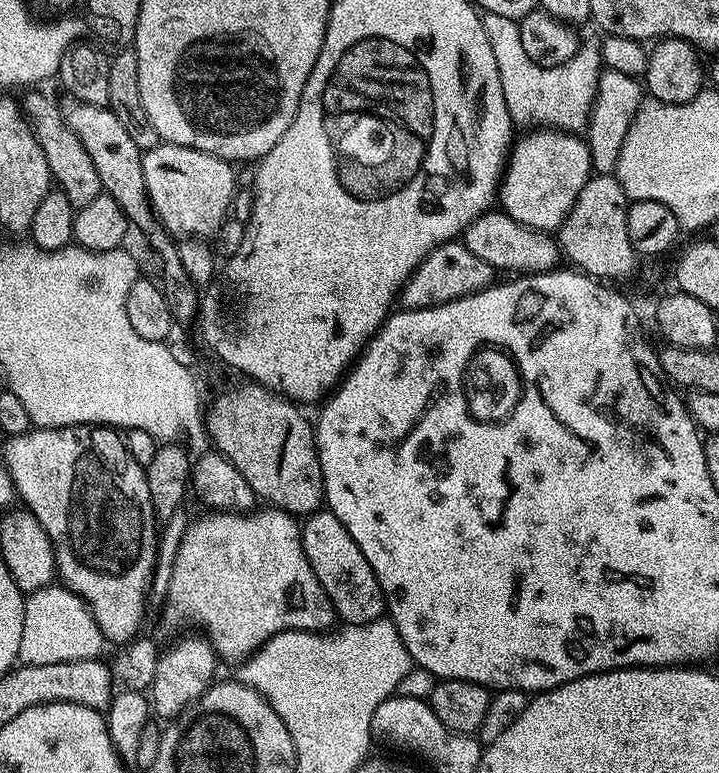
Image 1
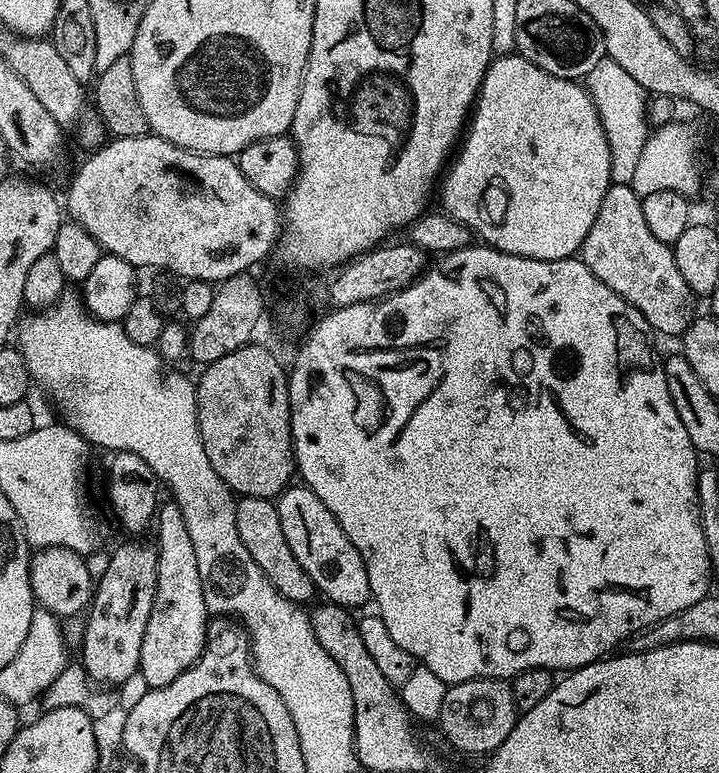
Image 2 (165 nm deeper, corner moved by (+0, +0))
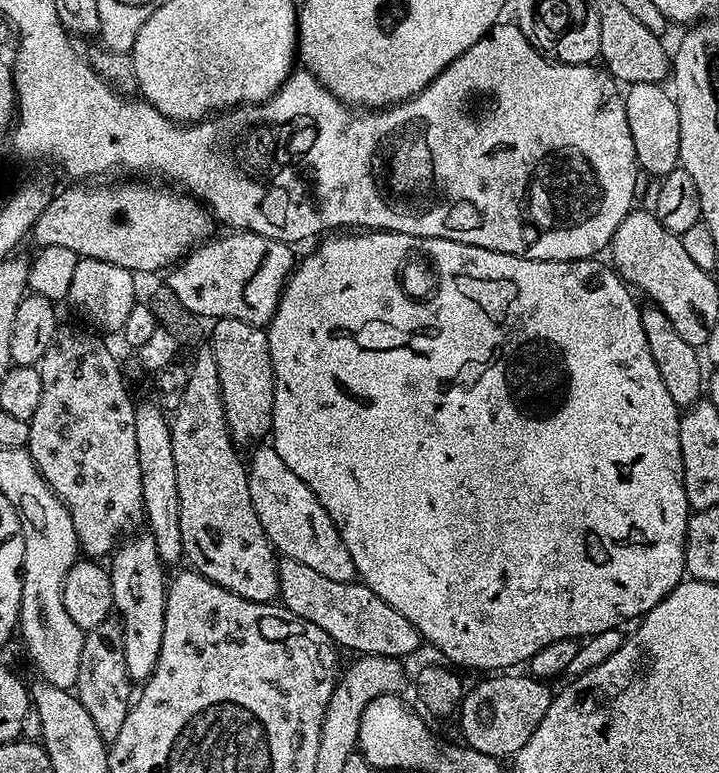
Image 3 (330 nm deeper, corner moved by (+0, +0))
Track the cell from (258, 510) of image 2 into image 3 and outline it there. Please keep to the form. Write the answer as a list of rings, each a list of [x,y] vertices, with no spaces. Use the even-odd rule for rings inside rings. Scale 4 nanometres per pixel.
[[[287,558],[277,563],[276,569],[280,583],[279,603],[298,614],[298,618],[306,618],[306,622],[314,622],[314,626],[326,630],[341,649],[349,648],[352,654],[365,656],[401,658],[422,647],[418,630],[414,630],[394,606],[382,602],[382,598],[363,582],[333,582],[322,574],[314,574],[310,566],[302,566],[302,562]]]

